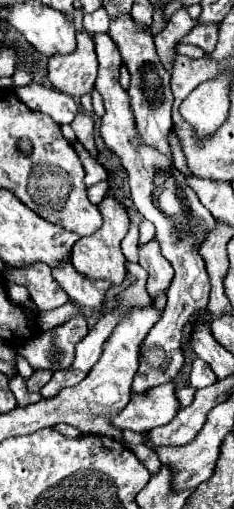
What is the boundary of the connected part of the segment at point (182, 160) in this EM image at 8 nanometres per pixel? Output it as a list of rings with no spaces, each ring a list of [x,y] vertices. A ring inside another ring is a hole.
[[[171,131],[169,134],[169,144],[172,148],[173,159],[175,167],[183,174],[187,176],[192,176],[193,174],[190,172],[187,166],[186,157],[184,156],[181,146],[178,142],[178,138],[174,131]]]

